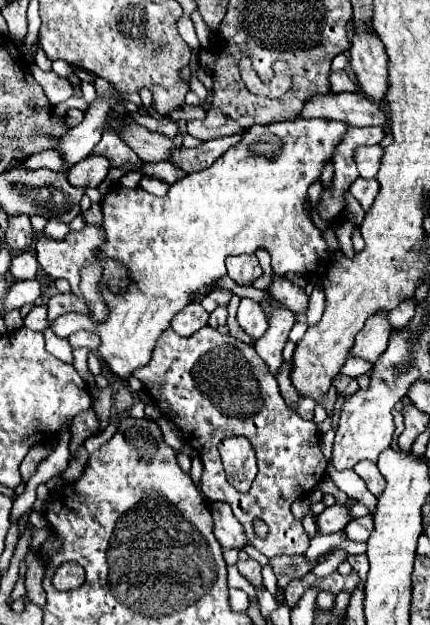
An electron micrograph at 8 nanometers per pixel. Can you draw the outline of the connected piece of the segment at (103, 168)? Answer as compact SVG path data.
M88 156L86 160L82 160L82 162L74 164L74 168L70 168L68 180L76 188L98 188L98 184L106 178L108 168L110 168L110 164L106 158Z

